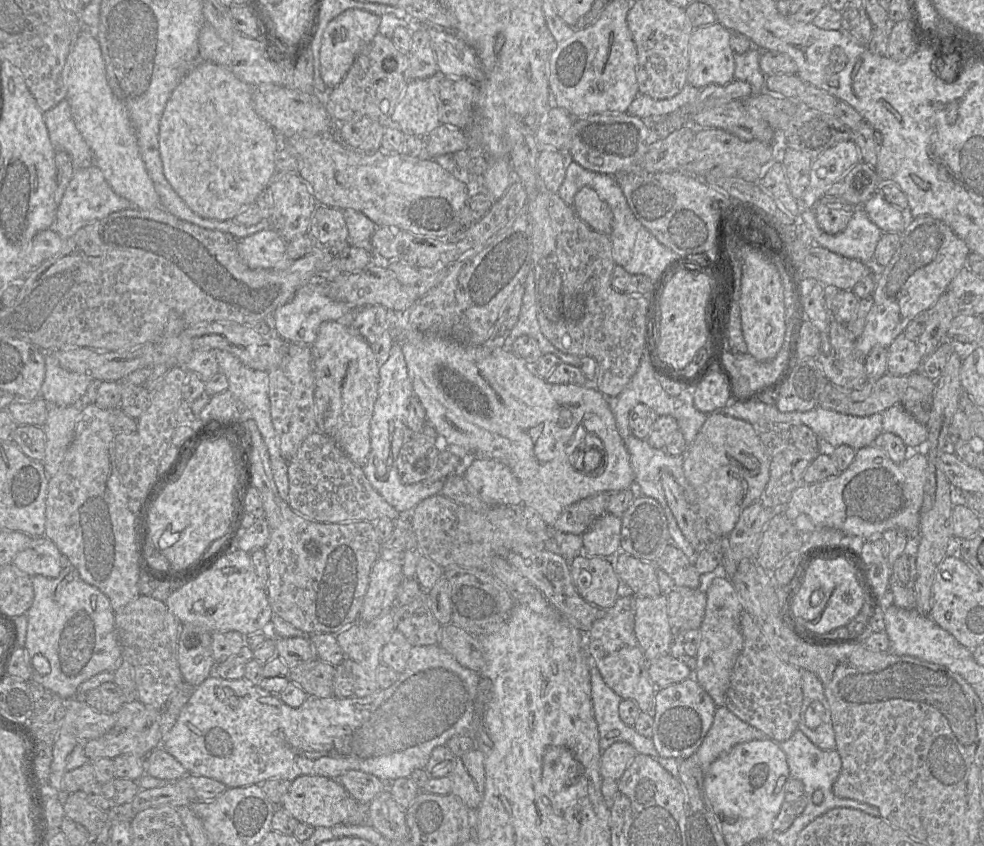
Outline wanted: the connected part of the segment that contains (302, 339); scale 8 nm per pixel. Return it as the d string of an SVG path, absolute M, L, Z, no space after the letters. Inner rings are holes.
M312 282L300 288L289 302L273 313L277 336L287 342L311 345L316 340L318 329L323 322L345 319L354 311L351 306L324 295L323 287L317 285L318 282Z

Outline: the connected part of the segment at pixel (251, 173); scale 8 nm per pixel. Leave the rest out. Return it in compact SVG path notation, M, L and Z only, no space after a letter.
M201 62L181 79L165 106L159 126L159 152L165 178L187 206L204 218L233 220L245 207L255 202L258 195L269 186L273 176L277 173L275 155L279 148L279 135L256 113L251 94L252 87L240 80L230 69L212 62Z

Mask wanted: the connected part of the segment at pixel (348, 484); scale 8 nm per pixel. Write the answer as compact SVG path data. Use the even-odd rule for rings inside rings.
M317 431L315 433L310 434L306 437L300 446L298 447L294 456L287 461L288 462L288 479L289 479L289 490L287 495L287 503L291 507L293 511L298 513L299 515L312 519L317 522L326 522L326 523L348 523L348 522L356 522L356 521L369 521L375 522L381 518L388 518L393 521L394 525L398 526L401 530L406 530L407 532L407 543L406 548L410 550L414 550L416 555L418 556L416 559L416 565L418 560L420 559L421 554L417 546L417 540L413 528L410 523L409 513L400 513L396 511L370 484L367 477L364 474L362 466L355 464L346 454L345 452L337 445L337 443L329 436Z

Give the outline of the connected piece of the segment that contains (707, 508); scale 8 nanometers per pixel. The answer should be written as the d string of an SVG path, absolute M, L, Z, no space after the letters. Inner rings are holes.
M714 412L683 455L683 473L696 494L696 512L712 535L726 537L740 514L763 494L770 478L771 457L750 423Z

